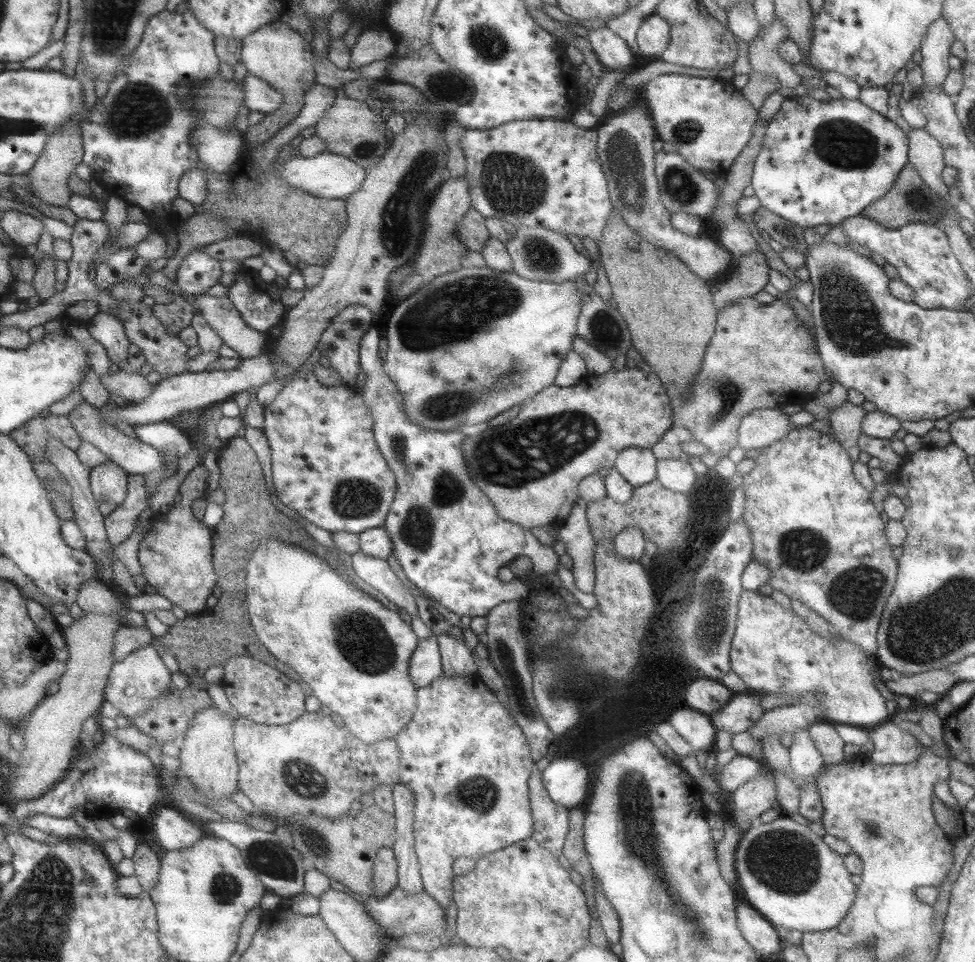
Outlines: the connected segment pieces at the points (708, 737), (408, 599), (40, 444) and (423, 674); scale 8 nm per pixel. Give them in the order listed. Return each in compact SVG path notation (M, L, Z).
M686 704L673 711L667 722L693 752L706 750L715 740L716 728L705 713L699 712Z
M361 551L350 554L350 558L355 574L363 582L375 588L379 594L383 594L389 602L403 608L411 617L418 616L414 598L408 588L405 588L400 579L393 574L386 560L363 554Z
M65 415L30 418L12 430L9 436L22 447L30 460L48 460L46 446L52 438L71 450L75 450L81 441Z
M435 634L418 639L410 656L408 673L416 688L429 684L442 674L440 650Z

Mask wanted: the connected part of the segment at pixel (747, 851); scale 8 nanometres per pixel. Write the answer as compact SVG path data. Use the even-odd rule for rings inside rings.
M787 816L771 822L754 823L741 835L734 852L736 880L742 890L742 898L759 911L773 926L782 926L799 932L825 932L835 928L847 914L855 900L857 890L851 882L851 874L845 870L844 855L831 850L822 837L801 826Z

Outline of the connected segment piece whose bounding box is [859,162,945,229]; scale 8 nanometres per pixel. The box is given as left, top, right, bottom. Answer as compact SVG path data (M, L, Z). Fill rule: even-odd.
M908 162L898 172L897 178L889 187L889 190L881 198L871 201L871 204L867 205L859 215L866 216L880 225L894 229L910 222L939 223L944 216L944 212L944 202L940 199L940 196L921 180L915 167Z

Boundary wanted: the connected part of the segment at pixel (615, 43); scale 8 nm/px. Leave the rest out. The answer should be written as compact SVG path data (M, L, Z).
M607 27L589 29L586 39L590 42L597 61L606 71L619 70L625 73L633 68L633 52L629 45Z

